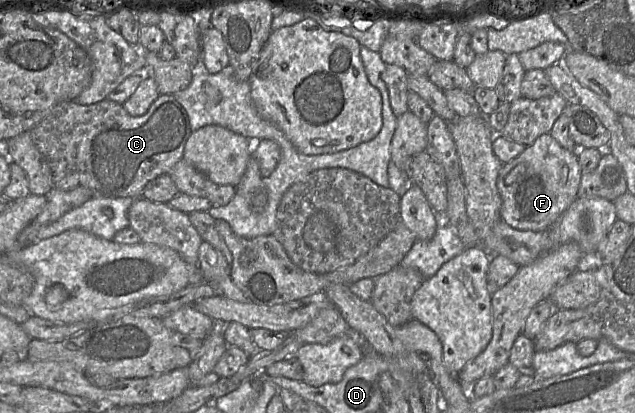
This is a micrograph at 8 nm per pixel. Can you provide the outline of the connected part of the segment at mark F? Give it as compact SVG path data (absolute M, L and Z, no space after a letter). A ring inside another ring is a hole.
M550 133L541 135L518 157L500 168L497 187L502 200L501 219L518 230L539 232L548 229L578 197L581 177L577 152L563 148ZM520 163L527 166L526 175L506 185L505 177Z

